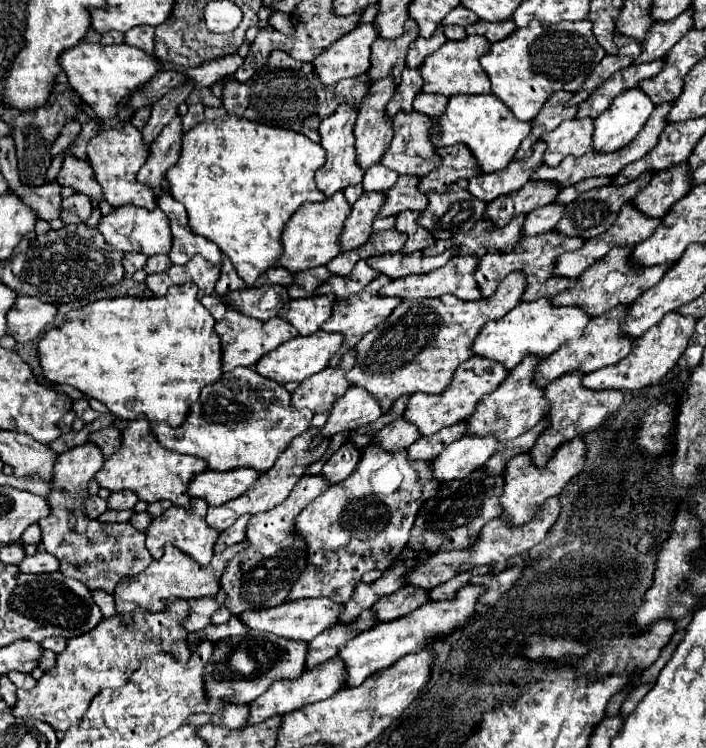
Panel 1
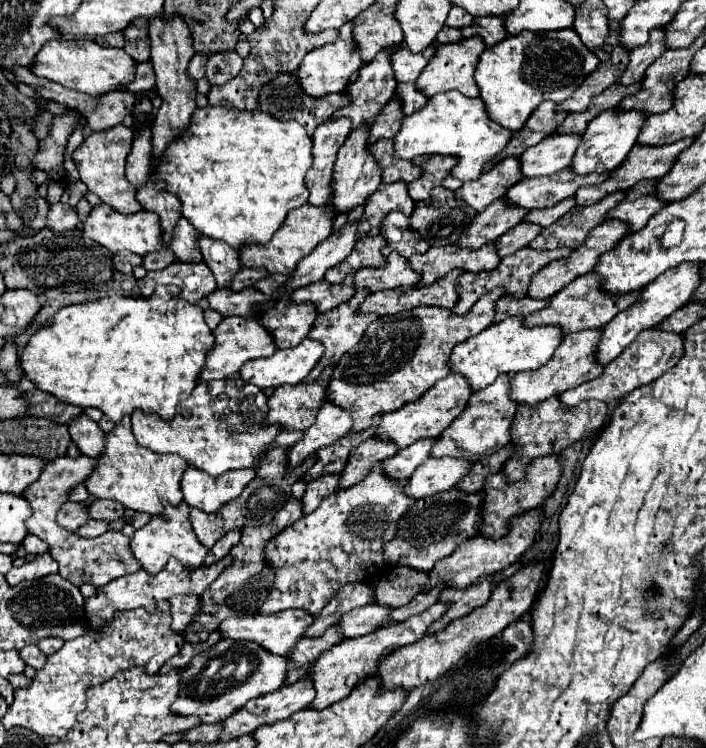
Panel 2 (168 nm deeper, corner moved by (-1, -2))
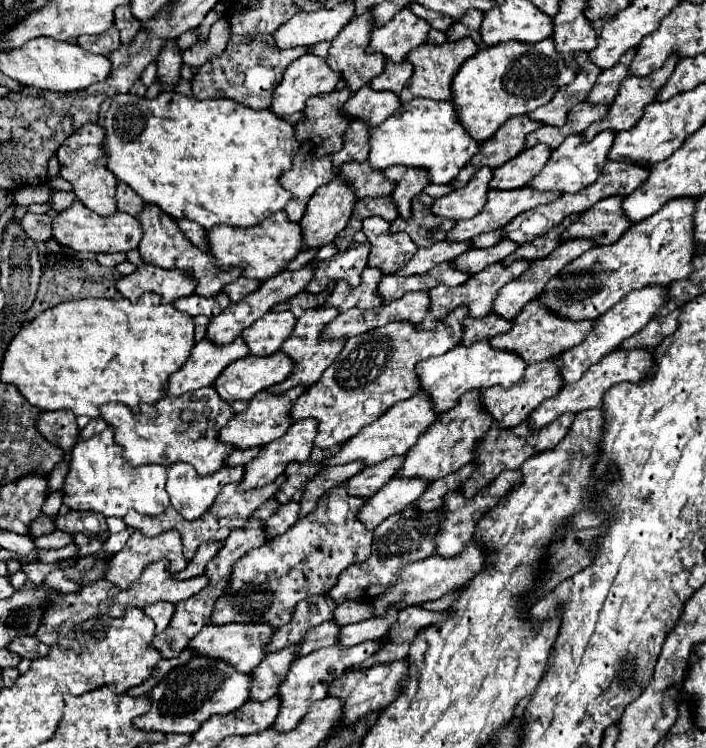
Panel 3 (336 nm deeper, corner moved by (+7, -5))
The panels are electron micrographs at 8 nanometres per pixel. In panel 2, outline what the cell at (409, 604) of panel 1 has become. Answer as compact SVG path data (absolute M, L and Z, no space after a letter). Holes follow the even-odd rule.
M373 603L365 605L365 607L357 607L357 609L345 613L335 627L341 631L341 635L345 639L361 637L361 635L377 629L383 621L387 621L389 611L391 609L381 609L379 605L373 605Z

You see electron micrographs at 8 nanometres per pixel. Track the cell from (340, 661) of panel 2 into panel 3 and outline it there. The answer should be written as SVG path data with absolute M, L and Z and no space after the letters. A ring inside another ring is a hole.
M383 640L377 642L363 642L357 646L333 646L333 648L321 648L317 652L311 652L307 656L295 658L291 664L291 670L287 674L287 678L281 682L279 686L279 696L281 696L281 710L279 716L275 720L277 730L285 732L285 730L293 730L299 720L305 716L305 712L309 710L309 706L317 700L323 700L325 696L329 696L329 684L337 678L343 676L351 666L357 666L361 662L365 662L369 656L373 656L379 648L383 646Z

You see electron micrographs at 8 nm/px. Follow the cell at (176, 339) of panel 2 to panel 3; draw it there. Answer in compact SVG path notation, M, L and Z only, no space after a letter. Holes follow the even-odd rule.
M147 292L143 294L135 304L129 302L127 298L85 298L85 300L71 300L71 302L63 302L57 304L49 310L45 310L43 314L39 314L33 322L25 324L15 340L9 344L9 348L5 350L5 358L3 358L3 368L1 368L1 380L3 382L11 382L19 388L19 392L25 396L25 400L41 410L71 410L73 414L85 414L89 418L99 418L99 406L101 404L109 404L109 402L121 402L125 406L129 406L133 412L139 412L139 404L155 404L157 400L161 400L167 394L167 384L169 384L169 376L173 372L177 372L185 360L189 358L189 352L195 346L195 338L193 338L193 318L189 314L179 312L177 308L173 308L173 304L163 304L161 296Z

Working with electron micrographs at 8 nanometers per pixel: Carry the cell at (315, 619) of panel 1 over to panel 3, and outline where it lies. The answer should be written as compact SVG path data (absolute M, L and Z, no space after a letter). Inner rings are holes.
M251 622L251 624L209 624L205 626L191 642L189 648L195 650L195 654L205 654L213 658L223 658L225 662L233 664L239 672L251 672L261 664L265 658L265 648L269 646L269 638L273 638L275 628L269 622Z

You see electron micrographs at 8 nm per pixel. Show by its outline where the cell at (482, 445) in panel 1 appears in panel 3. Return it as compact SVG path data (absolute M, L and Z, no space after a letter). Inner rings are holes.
M393 478L365 502L365 506L359 510L357 518L367 528L377 528L387 516L397 514L405 506L413 504L427 490L429 484L431 484L429 480Z

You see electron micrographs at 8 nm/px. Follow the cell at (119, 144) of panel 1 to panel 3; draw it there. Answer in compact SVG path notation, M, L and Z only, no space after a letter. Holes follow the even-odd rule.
M85 124L81 130L71 134L57 150L57 158L61 162L61 176L71 182L73 192L77 194L79 202L83 202L87 208L91 208L95 214L111 216L117 212L117 200L115 200L115 186L117 178L113 172L109 172L105 164L105 130L99 124Z

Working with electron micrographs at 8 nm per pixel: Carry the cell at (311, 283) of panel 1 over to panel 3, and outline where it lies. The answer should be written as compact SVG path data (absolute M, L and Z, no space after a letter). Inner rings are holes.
M239 278L239 280L231 282L231 284L227 284L227 286L223 288L223 292L227 292L227 294L229 294L231 302L237 302L237 300L241 300L241 298L249 296L251 292L255 292L259 286L261 286L261 282L257 282L257 280Z

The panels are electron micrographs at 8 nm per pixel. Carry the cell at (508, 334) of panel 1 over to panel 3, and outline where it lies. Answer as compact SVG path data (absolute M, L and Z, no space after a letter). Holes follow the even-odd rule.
M481 338L473 342L471 346L457 344L457 348L417 364L417 374L419 374L423 390L431 396L435 410L445 412L447 408L453 408L453 404L457 404L457 400L471 388L483 390L495 384L509 388L517 384L521 376L525 374L525 368L527 368L525 360L521 360L519 356L513 356L511 352L499 352L497 348L491 346L489 338Z

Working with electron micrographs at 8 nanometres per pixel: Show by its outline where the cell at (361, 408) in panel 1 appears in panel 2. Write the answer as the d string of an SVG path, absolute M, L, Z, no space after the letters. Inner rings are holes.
M321 405L317 413L317 421L313 427L309 427L299 443L289 447L287 451L287 467L293 469L303 463L311 453L315 453L321 447L327 447L341 439L345 433L351 431L351 417L337 405Z

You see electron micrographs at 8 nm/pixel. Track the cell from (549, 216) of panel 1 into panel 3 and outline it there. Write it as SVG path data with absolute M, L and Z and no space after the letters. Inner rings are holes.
M499 240L495 246L489 248L469 248L459 258L453 260L453 264L463 272L481 272L483 268L505 260L509 254L513 254L519 246L513 244L513 240Z

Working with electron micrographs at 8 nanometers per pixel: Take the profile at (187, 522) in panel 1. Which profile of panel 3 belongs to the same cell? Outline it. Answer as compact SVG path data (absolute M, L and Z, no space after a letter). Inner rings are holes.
M135 530L135 532L129 536L125 548L119 550L119 552L113 556L113 560L111 560L111 564L109 564L107 572L105 572L105 580L117 584L117 590L127 590L129 584L133 584L133 582L139 580L141 572L143 572L151 562L157 562L157 560L161 560L161 558L167 558L167 560L171 562L169 572L177 574L177 572L185 570L187 560L185 560L185 556L183 556L181 536L177 536L177 532L173 532L173 530L169 530L169 532L163 532L161 536L151 536L151 538L149 538L149 536L145 536L145 534L141 534L141 532Z

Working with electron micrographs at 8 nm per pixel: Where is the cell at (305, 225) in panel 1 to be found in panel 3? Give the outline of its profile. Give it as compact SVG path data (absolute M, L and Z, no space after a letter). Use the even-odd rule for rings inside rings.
M285 210L265 218L261 224L251 228L231 228L231 226L215 226L207 232L209 244L211 244L211 256L215 258L215 264L219 264L225 270L231 268L243 268L245 278L255 278L259 282L265 282L279 274L297 254L303 250L303 236L301 226L297 222L291 222L285 216Z

